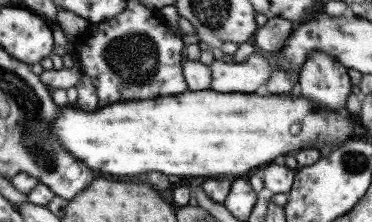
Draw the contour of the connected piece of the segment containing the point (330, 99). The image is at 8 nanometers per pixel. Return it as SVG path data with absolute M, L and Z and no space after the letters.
M313 51L299 67L296 92L325 110L345 107L351 83L347 70L336 58Z

